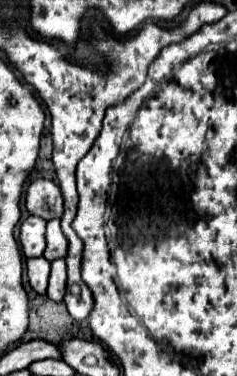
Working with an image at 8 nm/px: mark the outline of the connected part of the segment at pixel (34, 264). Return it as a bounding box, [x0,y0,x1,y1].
[27,257,51,295]

